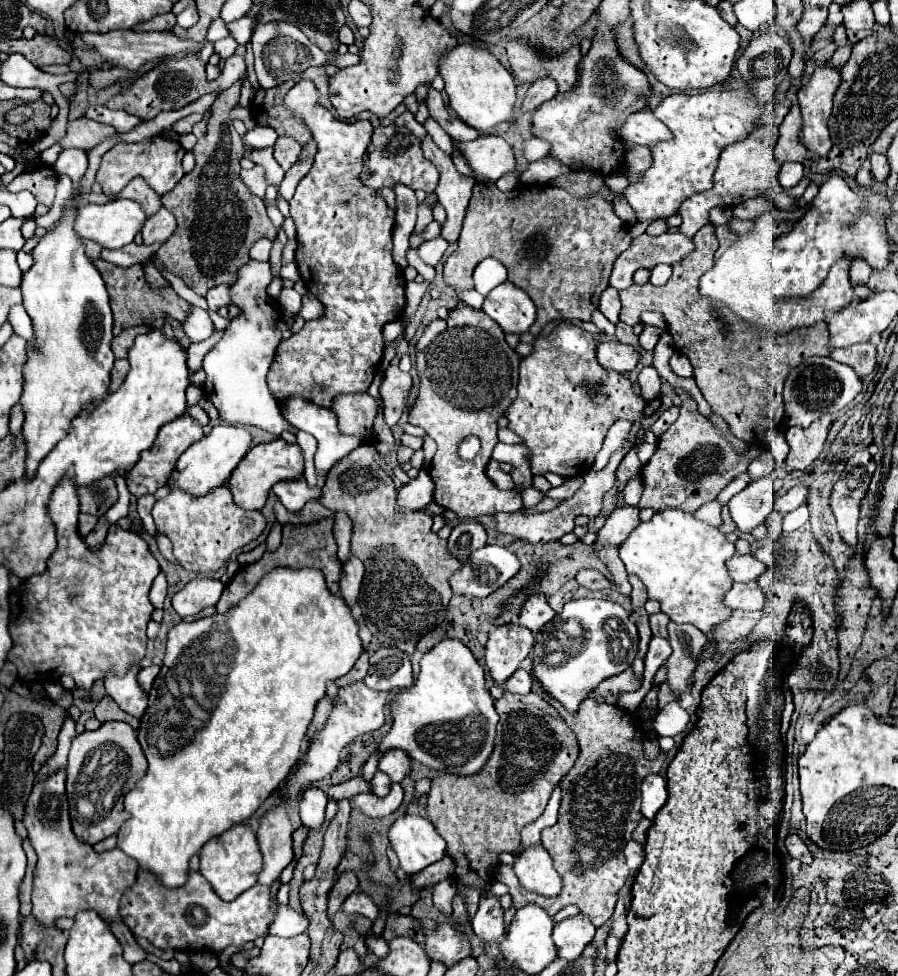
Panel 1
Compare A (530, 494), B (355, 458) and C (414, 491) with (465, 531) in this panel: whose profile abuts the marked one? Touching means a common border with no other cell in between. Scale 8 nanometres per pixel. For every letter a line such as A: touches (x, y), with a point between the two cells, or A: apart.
A: apart
B: touches (450, 555)
C: apart

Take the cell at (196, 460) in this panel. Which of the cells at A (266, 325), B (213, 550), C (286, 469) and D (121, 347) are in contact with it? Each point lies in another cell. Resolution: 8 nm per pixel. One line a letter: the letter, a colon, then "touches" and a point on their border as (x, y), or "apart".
A: touches (234, 424)
B: touches (193, 494)
C: touches (238, 464)
D: apart

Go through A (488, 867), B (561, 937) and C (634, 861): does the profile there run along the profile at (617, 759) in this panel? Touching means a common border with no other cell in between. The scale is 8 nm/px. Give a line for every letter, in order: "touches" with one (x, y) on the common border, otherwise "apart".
A: touches (566, 724)
B: touches (589, 918)
C: touches (624, 857)

